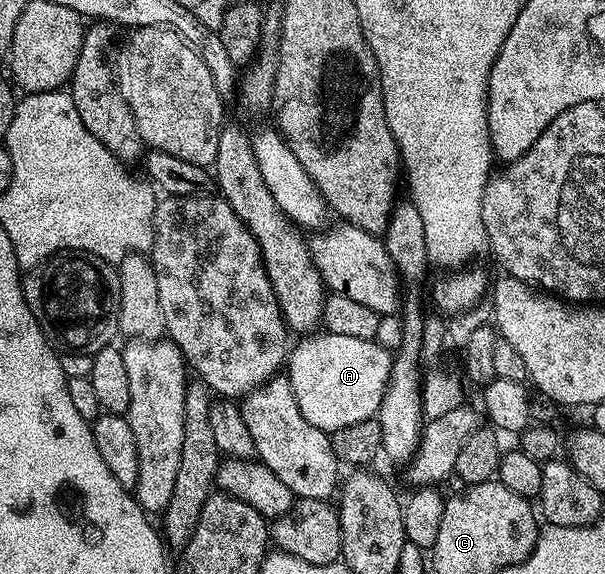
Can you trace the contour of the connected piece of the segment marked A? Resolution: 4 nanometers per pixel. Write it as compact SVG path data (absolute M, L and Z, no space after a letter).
M325 330L299 340L288 352L288 375L300 414L327 434L340 430L340 426L352 426L352 422L375 419L390 381L392 352L375 339L347 338Z

